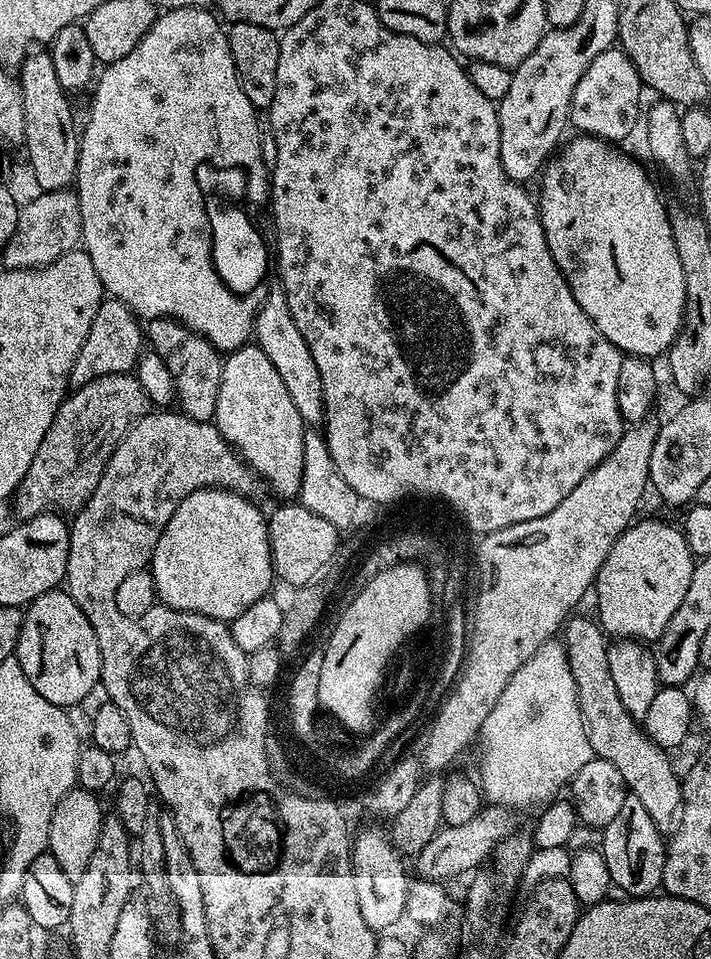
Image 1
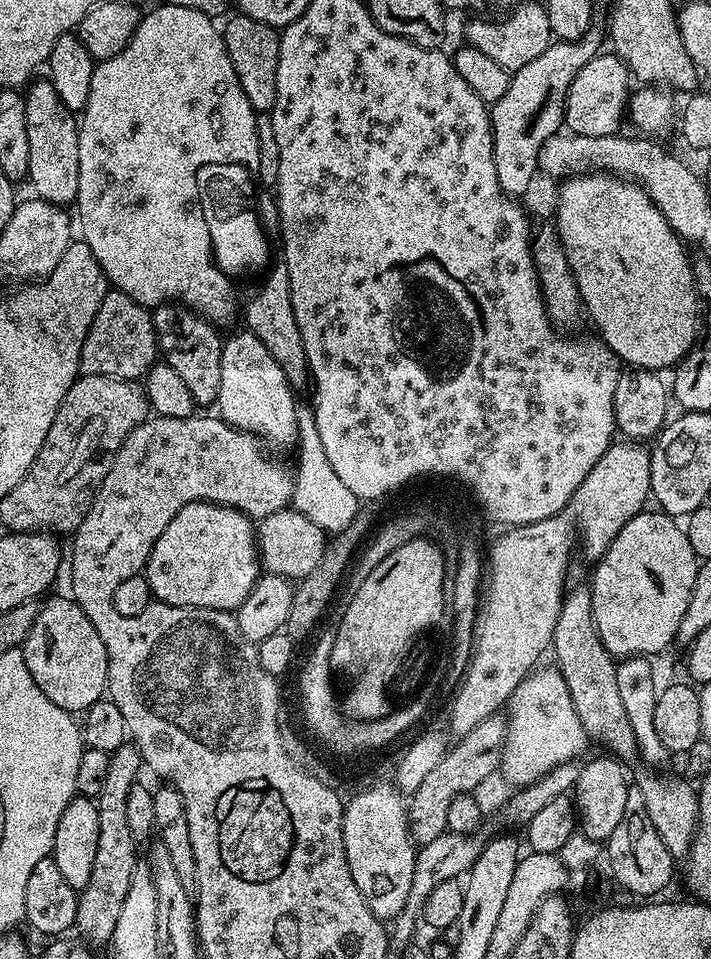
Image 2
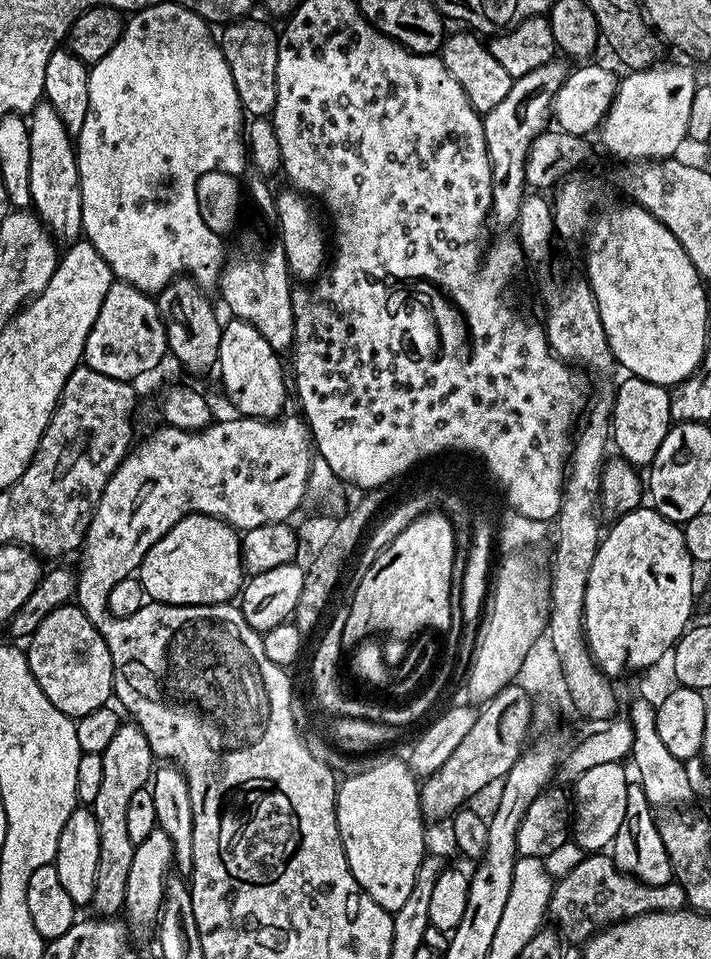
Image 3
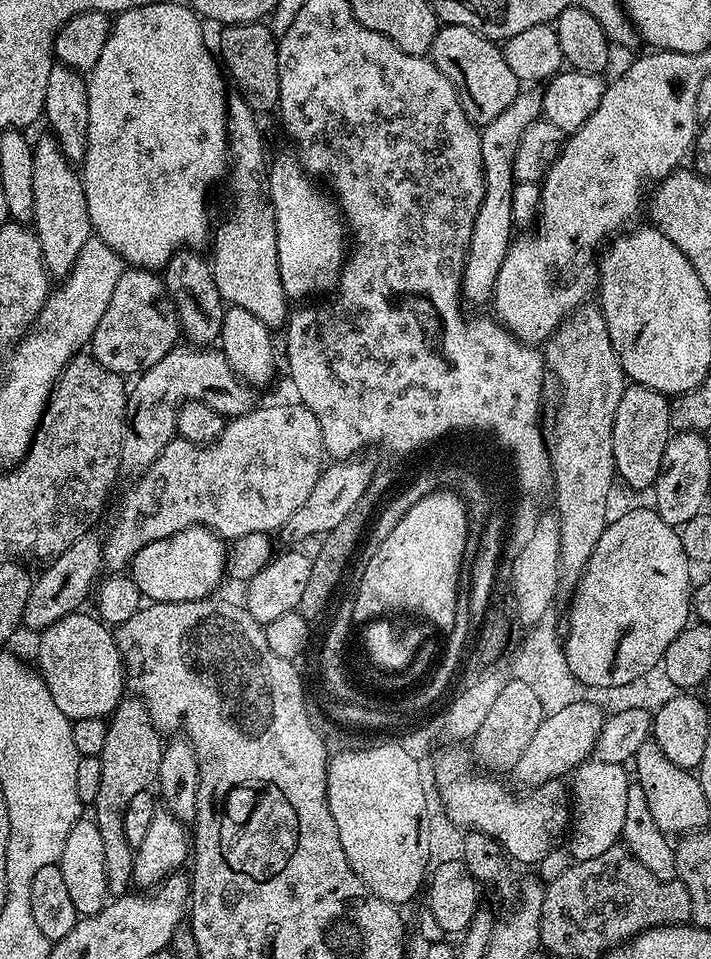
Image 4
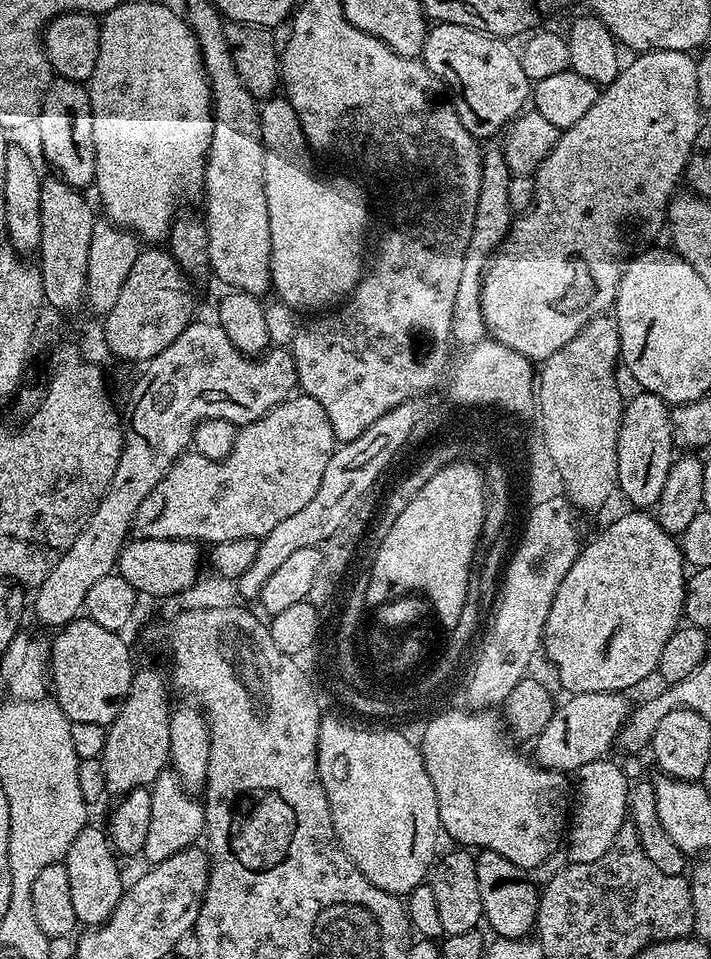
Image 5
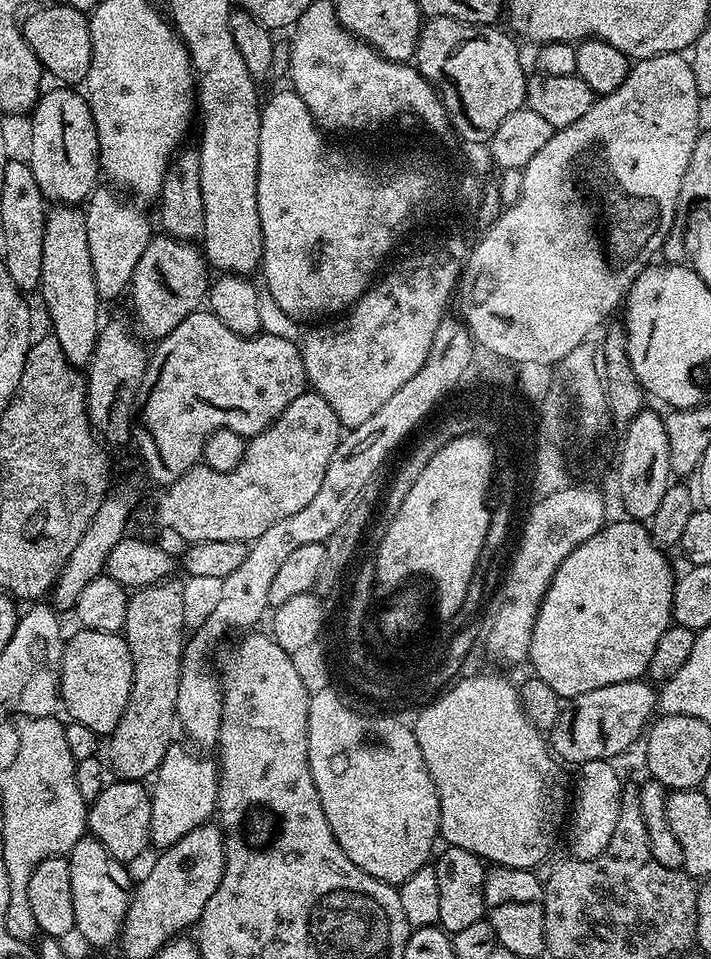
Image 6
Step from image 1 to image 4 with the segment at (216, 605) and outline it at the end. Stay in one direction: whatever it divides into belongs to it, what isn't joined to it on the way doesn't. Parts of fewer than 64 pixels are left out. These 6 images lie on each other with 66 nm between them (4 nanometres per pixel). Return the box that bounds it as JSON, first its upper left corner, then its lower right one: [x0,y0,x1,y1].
[130,528,227,606]

